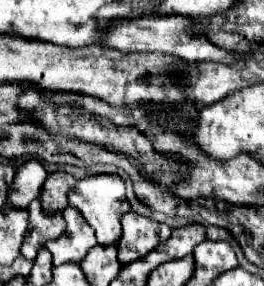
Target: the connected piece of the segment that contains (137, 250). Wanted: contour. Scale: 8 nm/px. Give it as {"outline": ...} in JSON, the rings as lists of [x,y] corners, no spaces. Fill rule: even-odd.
{"outline":[[[127,212],[127,216],[123,216],[121,220],[121,226],[123,236],[117,242],[117,250],[119,250],[119,264],[123,266],[147,256],[147,252],[151,252],[157,244],[161,244],[169,236],[163,224],[137,212]]]}

